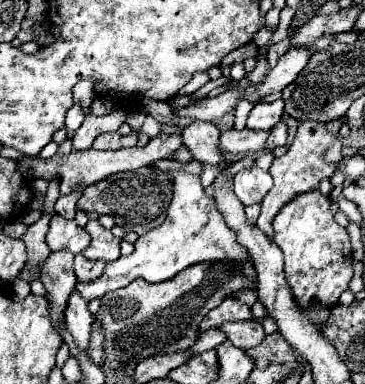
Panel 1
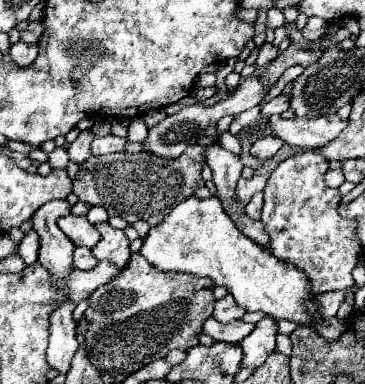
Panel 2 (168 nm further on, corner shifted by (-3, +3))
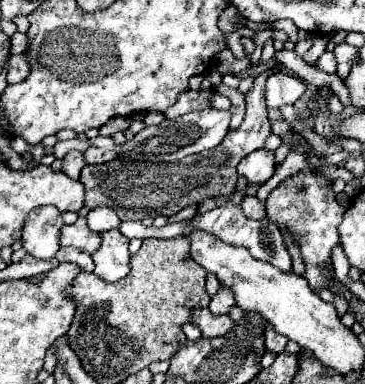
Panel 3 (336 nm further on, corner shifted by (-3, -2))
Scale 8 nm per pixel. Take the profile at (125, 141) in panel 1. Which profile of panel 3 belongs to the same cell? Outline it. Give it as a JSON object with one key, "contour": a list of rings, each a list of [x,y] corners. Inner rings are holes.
{"contour":[[[90,146],[84,152],[86,164],[106,164],[106,162],[110,162],[114,158],[116,158],[116,152],[114,150],[106,150],[106,148],[94,148],[94,146]]]}

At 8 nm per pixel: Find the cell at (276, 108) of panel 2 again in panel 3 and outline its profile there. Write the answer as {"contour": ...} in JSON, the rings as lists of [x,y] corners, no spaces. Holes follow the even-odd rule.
{"contour":[[[274,72],[266,80],[266,104],[268,108],[280,108],[284,104],[294,104],[306,86],[300,78],[290,76],[286,72]]]}

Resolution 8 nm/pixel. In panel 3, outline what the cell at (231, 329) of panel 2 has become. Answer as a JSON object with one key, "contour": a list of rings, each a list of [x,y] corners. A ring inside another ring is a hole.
{"contour":[[[196,306],[196,310],[192,310],[190,322],[200,328],[200,332],[202,332],[204,338],[224,336],[224,334],[228,334],[232,330],[232,324],[234,324],[230,316],[214,316],[204,306]]]}

